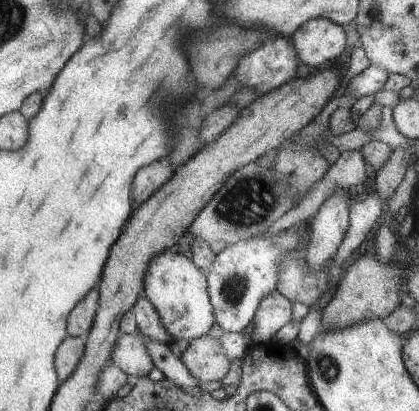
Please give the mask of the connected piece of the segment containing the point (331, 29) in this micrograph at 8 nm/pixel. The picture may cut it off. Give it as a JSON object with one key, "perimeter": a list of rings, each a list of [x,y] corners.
{"perimeter":[[[310,19],[290,38],[299,60],[317,68],[342,54],[346,28],[328,19]]]}

